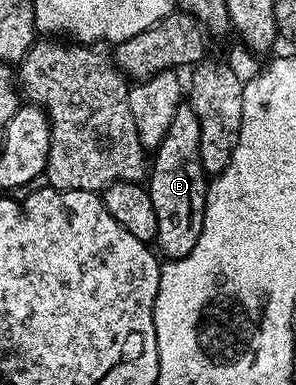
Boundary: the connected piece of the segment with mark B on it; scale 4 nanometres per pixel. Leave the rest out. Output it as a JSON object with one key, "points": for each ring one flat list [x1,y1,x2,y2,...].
{"points":[[181,103,180,107,177,108,174,122,170,122,170,130,160,147,155,149,154,156,156,156,156,161,153,164,151,161,150,175,146,180,150,202,154,202,154,218,157,219,154,244,161,257,168,256,164,258,169,261,180,260,186,254,190,254,190,250,194,250,194,246,198,242,198,234,202,234,202,222,208,201,209,181,206,179,200,157,200,127,191,103]]}

